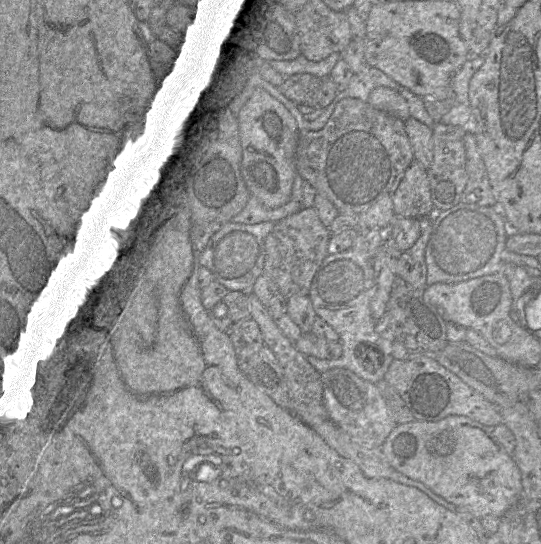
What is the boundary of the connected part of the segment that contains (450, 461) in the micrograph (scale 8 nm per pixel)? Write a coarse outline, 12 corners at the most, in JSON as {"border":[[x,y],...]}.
{"border":[[397,424],[389,464],[475,517],[501,517],[521,473],[494,427]]}

